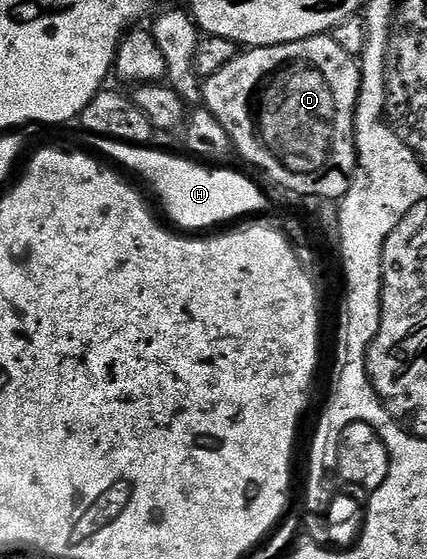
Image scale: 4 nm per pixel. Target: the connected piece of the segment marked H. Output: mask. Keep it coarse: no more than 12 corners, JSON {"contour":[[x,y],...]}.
{"contour":[[108,140],[181,231],[256,214],[267,196],[236,170]]}

